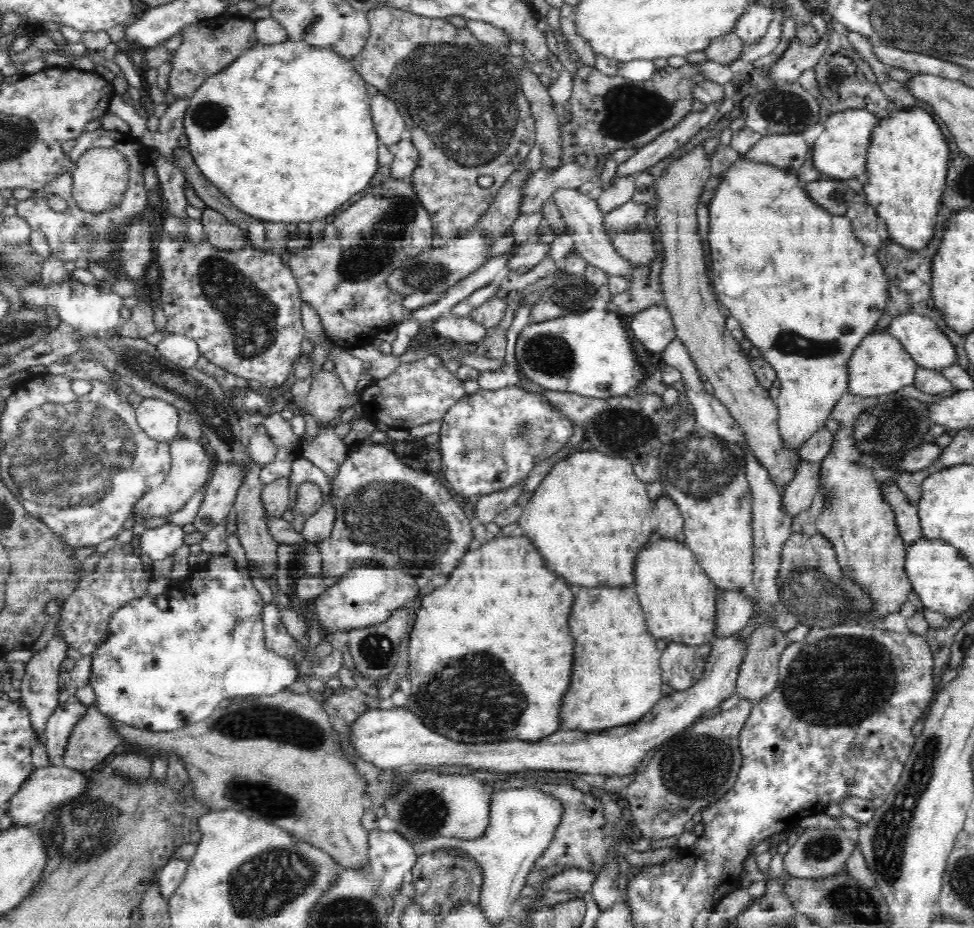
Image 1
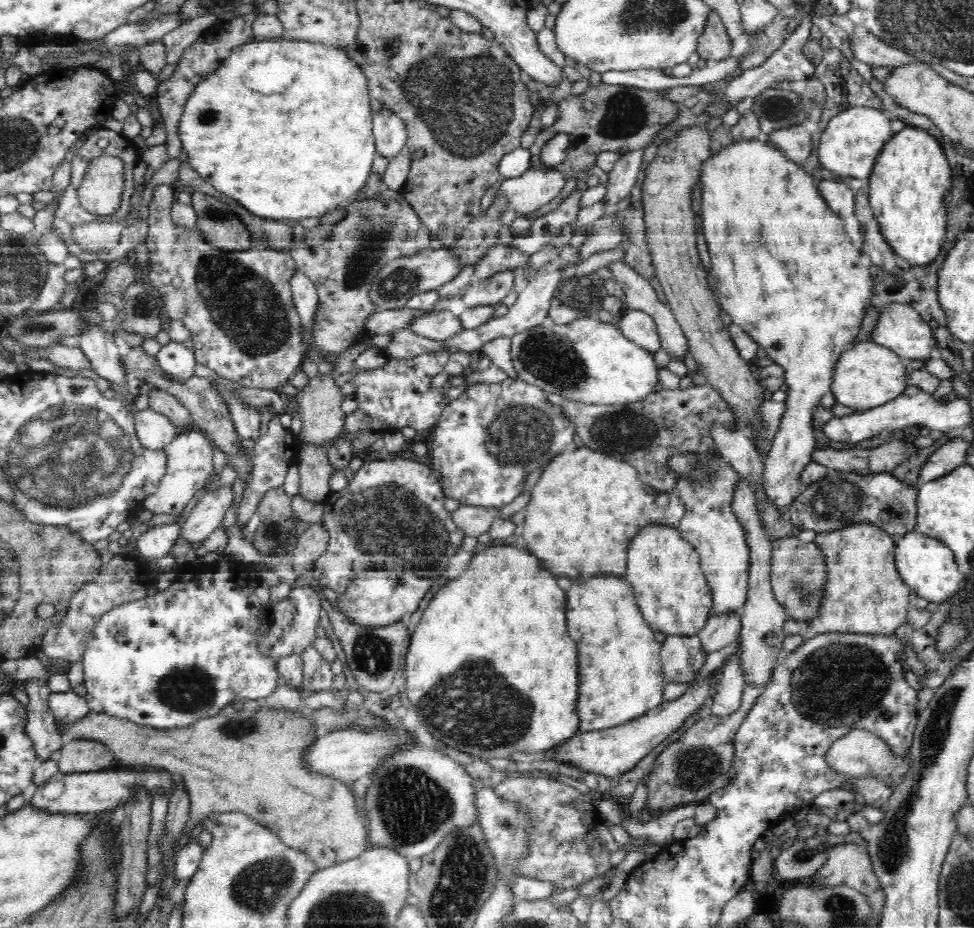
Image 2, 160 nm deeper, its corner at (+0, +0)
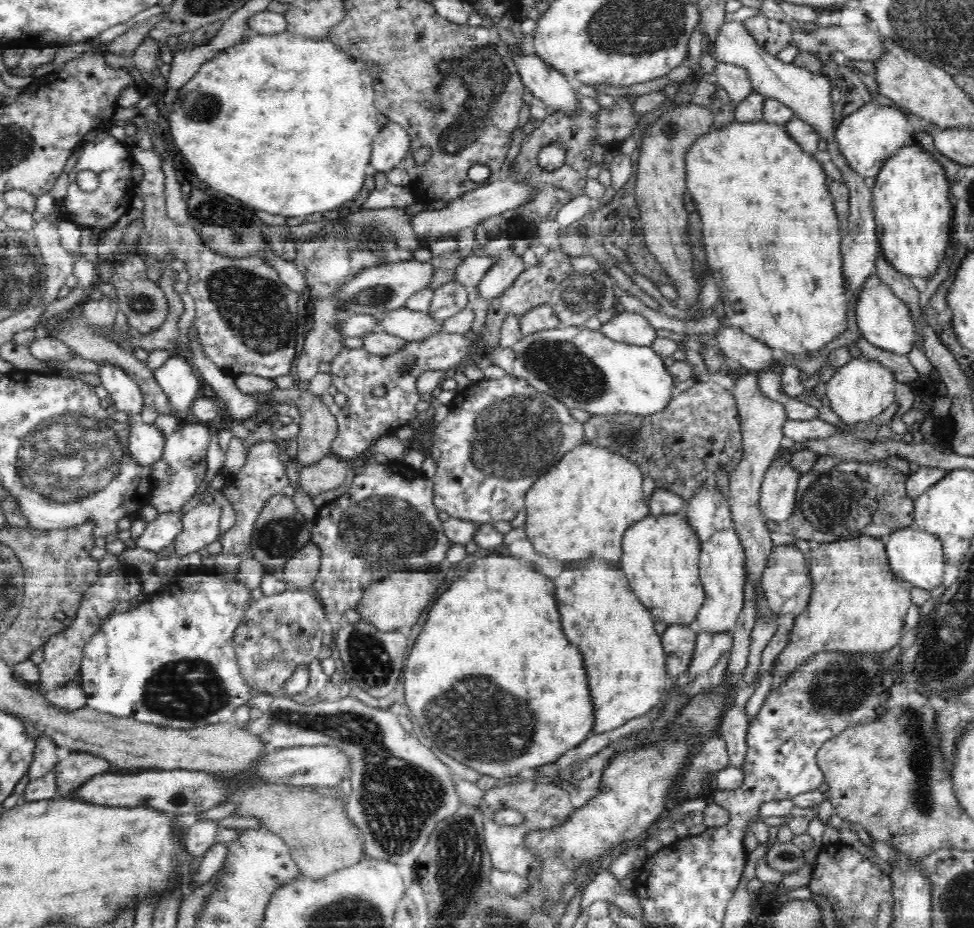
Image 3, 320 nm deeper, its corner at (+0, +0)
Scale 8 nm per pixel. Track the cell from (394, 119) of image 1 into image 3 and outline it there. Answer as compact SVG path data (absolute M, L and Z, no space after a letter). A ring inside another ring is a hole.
M395 122L388 124L376 134L372 142L369 164L378 171L390 171L401 166L402 160L410 150L410 137L403 126Z

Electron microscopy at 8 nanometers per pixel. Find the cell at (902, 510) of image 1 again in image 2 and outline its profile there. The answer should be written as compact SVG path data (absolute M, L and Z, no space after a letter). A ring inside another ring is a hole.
M833 471L816 482L810 482L795 498L786 513L799 531L814 530L816 534L840 530L846 524L870 522L882 527L895 541L915 531L917 525L918 485L908 485L892 473L860 475L856 472Z

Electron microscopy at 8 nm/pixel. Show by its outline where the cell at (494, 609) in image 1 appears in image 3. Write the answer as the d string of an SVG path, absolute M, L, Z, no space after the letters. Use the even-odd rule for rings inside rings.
M497 551L472 563L470 568L465 569L458 580L433 602L424 628L407 655L403 670L407 708L412 712L414 718L412 722L420 726L424 736L428 736L436 744L436 748L440 748L444 754L448 754L460 764L498 780L508 776L518 776L521 770L527 768L539 770L545 764L555 763L560 756L564 756L568 750L582 744L589 737L588 734L594 723L592 698L588 694L588 678L586 678L582 654L574 644L566 640L562 632L560 614L554 598L554 584L550 578L538 574L528 564L530 562L524 559L517 559L510 554L504 555Z

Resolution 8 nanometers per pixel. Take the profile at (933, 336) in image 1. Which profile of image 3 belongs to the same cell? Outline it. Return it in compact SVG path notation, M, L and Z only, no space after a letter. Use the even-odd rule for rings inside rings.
M876 270L865 280L856 303L856 323L860 335L873 346L894 354L910 354L915 349L916 326L912 312L903 300L880 278Z

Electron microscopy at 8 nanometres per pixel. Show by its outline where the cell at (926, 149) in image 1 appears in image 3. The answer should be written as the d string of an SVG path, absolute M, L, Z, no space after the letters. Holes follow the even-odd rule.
M918 145L902 146L881 166L872 188L876 234L886 262L900 274L930 279L950 240L950 180L942 165Z

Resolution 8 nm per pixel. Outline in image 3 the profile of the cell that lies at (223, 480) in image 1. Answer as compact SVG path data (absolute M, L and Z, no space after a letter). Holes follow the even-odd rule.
M214 502L200 503L183 514L182 532L173 540L176 554L186 556L219 540L220 515L220 505Z

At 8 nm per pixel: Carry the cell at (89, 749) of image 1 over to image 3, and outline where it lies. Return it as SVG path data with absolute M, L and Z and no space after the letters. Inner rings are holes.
M72 751L52 770L57 778L57 795L69 799L71 792L88 782L96 774L104 774L110 770L110 762L100 755L87 751Z

